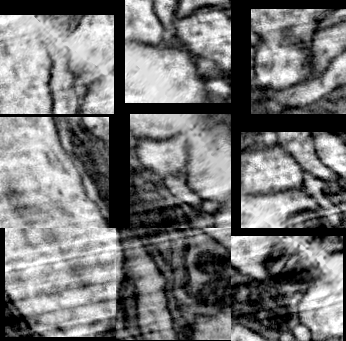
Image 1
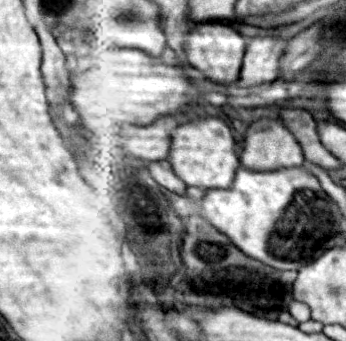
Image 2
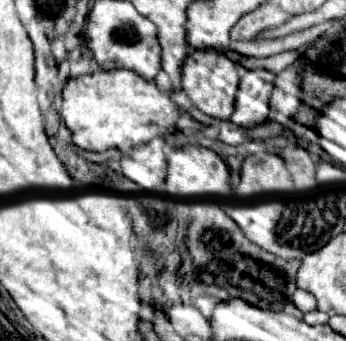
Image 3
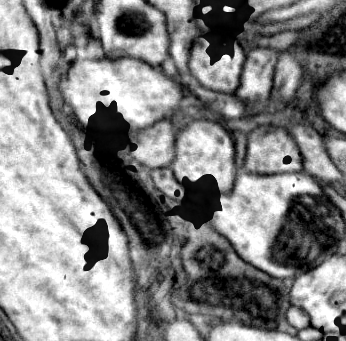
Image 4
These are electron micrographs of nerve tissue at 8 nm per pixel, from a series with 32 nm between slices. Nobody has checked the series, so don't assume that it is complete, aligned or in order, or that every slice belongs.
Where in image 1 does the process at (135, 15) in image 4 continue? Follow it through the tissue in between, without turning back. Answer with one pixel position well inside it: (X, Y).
(107, 38)

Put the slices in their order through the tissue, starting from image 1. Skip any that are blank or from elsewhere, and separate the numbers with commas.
1, 2, 3, 4

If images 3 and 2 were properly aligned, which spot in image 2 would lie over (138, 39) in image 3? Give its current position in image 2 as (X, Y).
(144, 20)

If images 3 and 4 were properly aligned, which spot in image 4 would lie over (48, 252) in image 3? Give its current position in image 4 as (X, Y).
(42, 272)

